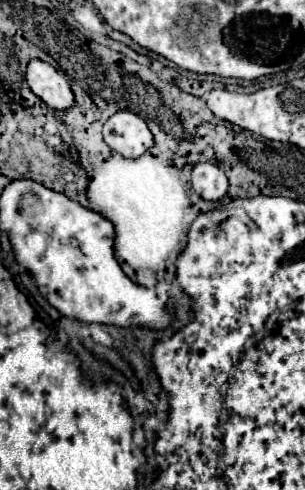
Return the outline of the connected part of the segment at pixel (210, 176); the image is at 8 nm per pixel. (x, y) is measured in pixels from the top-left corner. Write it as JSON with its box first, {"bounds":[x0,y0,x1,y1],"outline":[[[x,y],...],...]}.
{"bounds":[192,163,228,201],"outline":[[[198,163],[192,169],[192,189],[206,201],[218,201],[228,191],[228,179],[216,165]]]}

